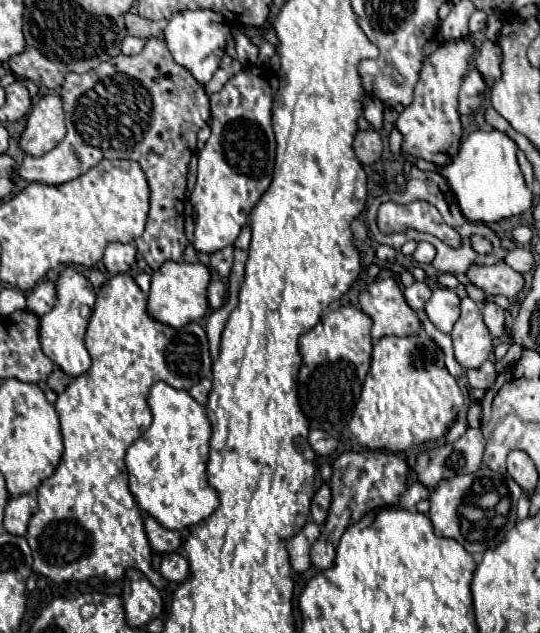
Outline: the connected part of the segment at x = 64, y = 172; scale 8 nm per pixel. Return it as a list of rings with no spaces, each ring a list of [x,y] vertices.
[[[148,38],[144,50],[136,56],[118,54],[92,72],[70,72],[60,96],[68,128],[64,140],[40,158],[26,156],[16,170],[18,178],[58,186],[88,172],[102,158],[138,160],[150,184],[150,214],[140,244],[136,244],[138,254],[152,270],[158,270],[168,260],[182,262],[188,246],[182,200],[188,164],[196,150],[196,134],[210,118],[206,88],[172,60],[160,38]]]

